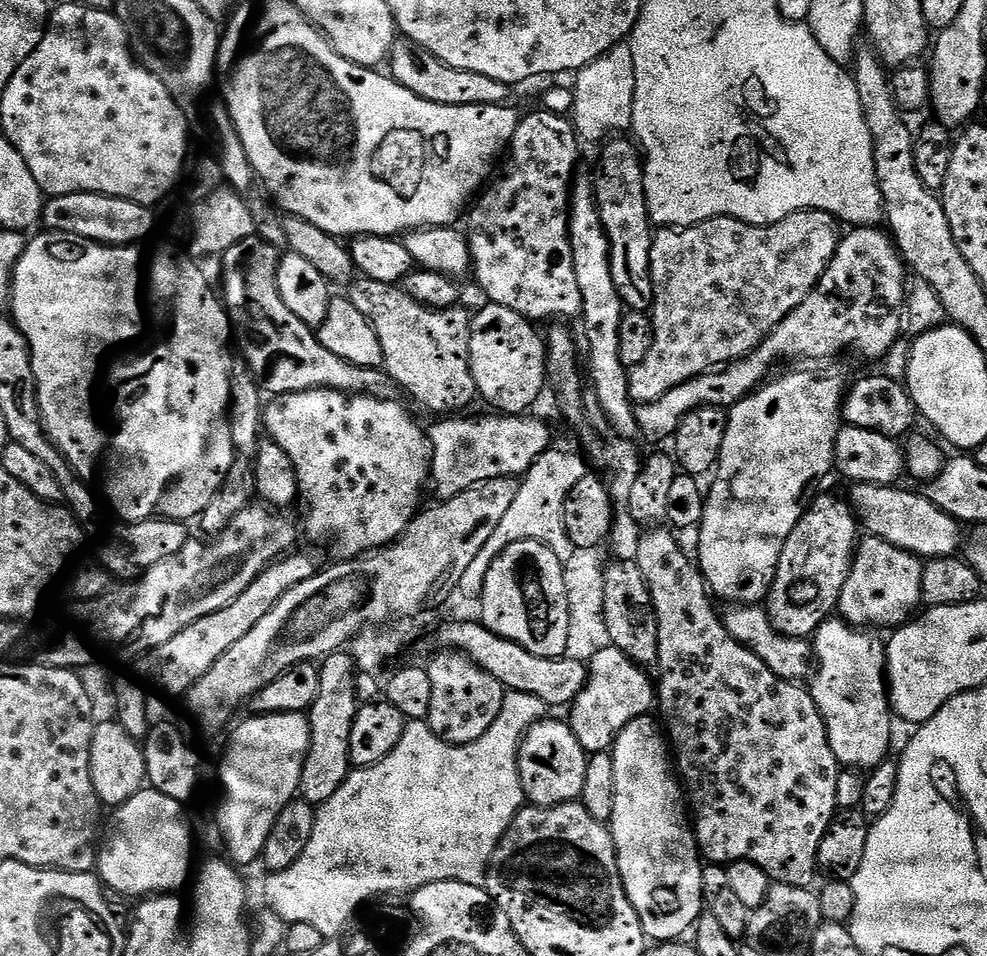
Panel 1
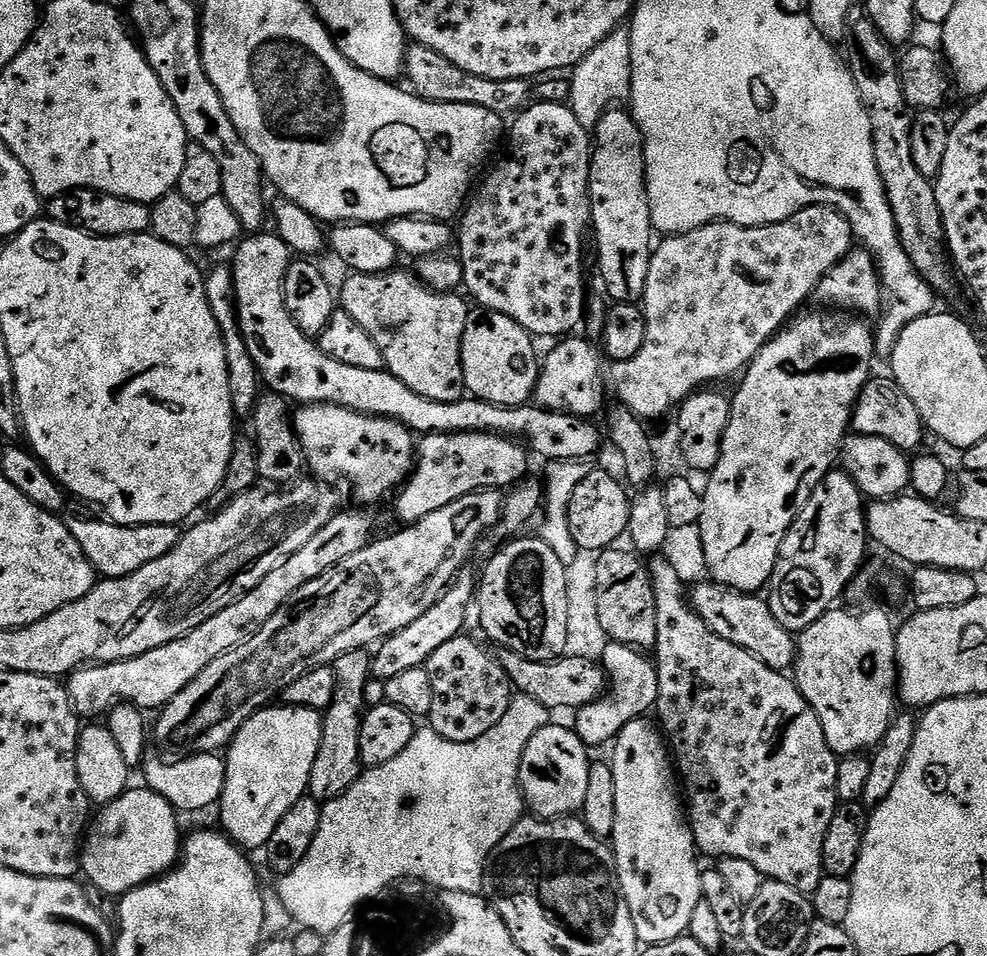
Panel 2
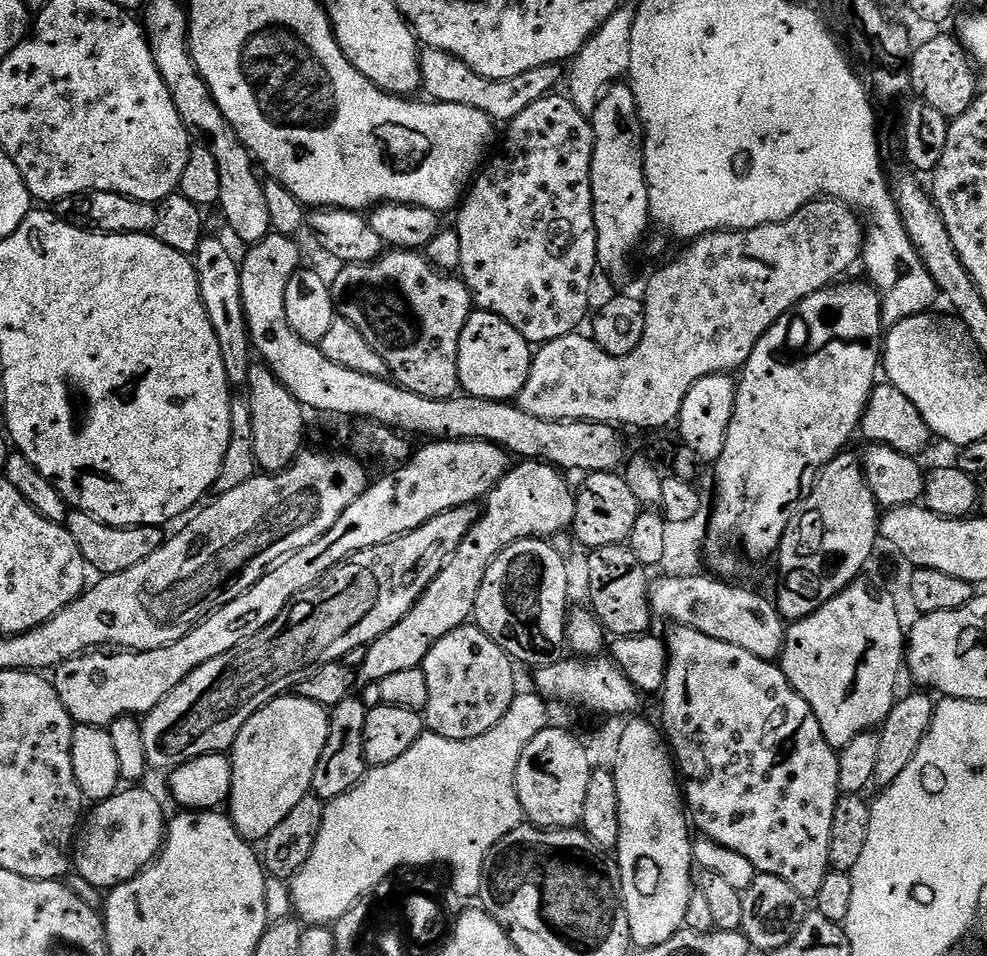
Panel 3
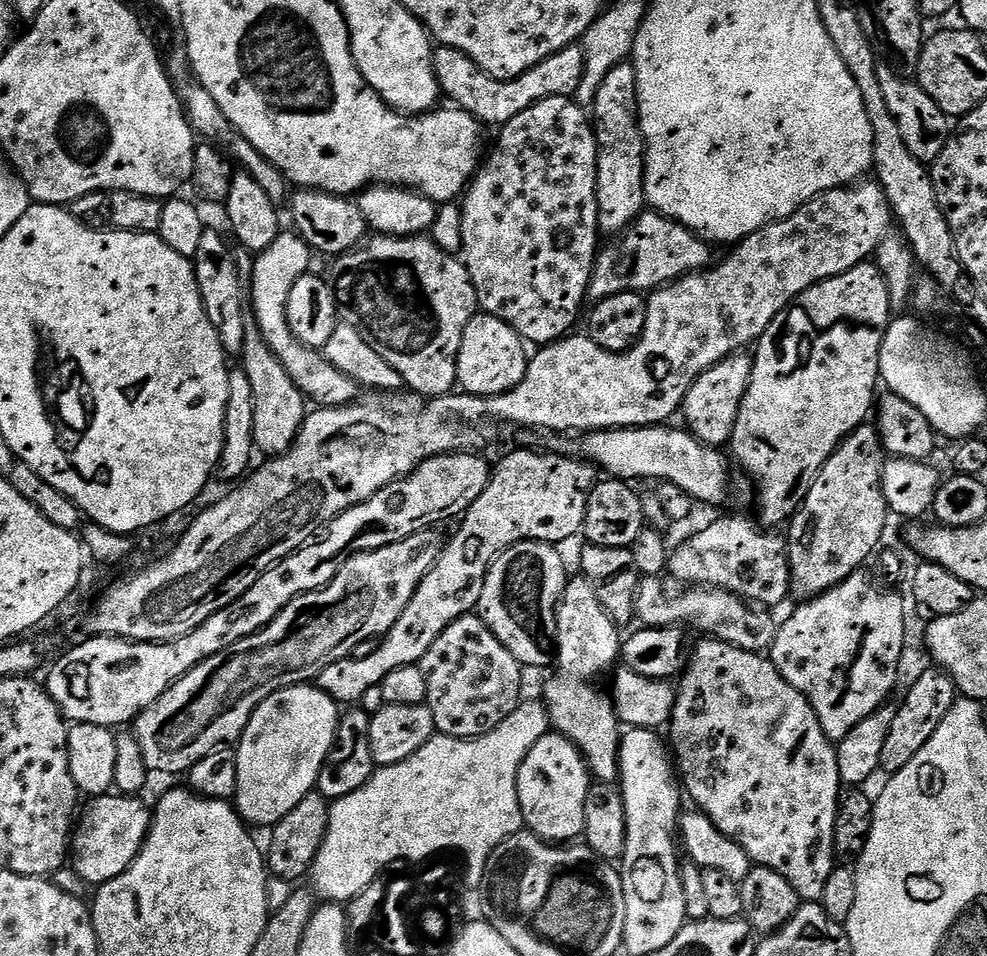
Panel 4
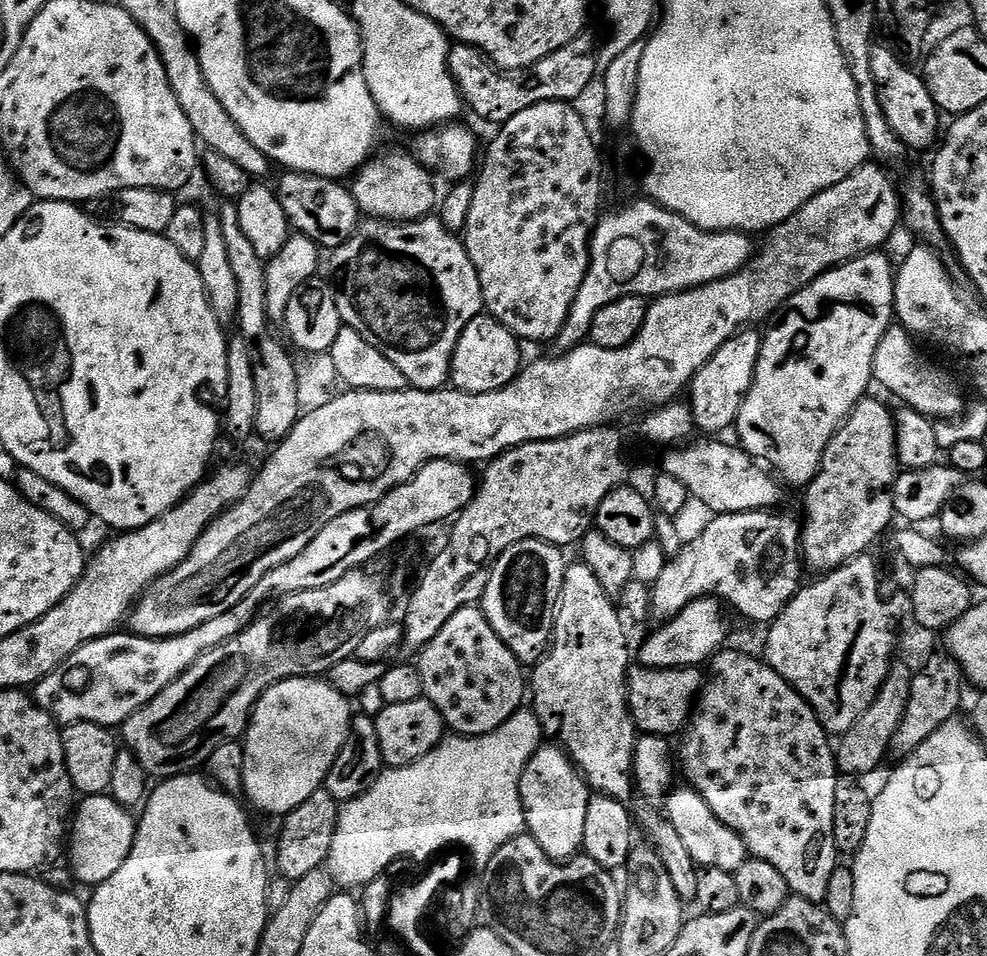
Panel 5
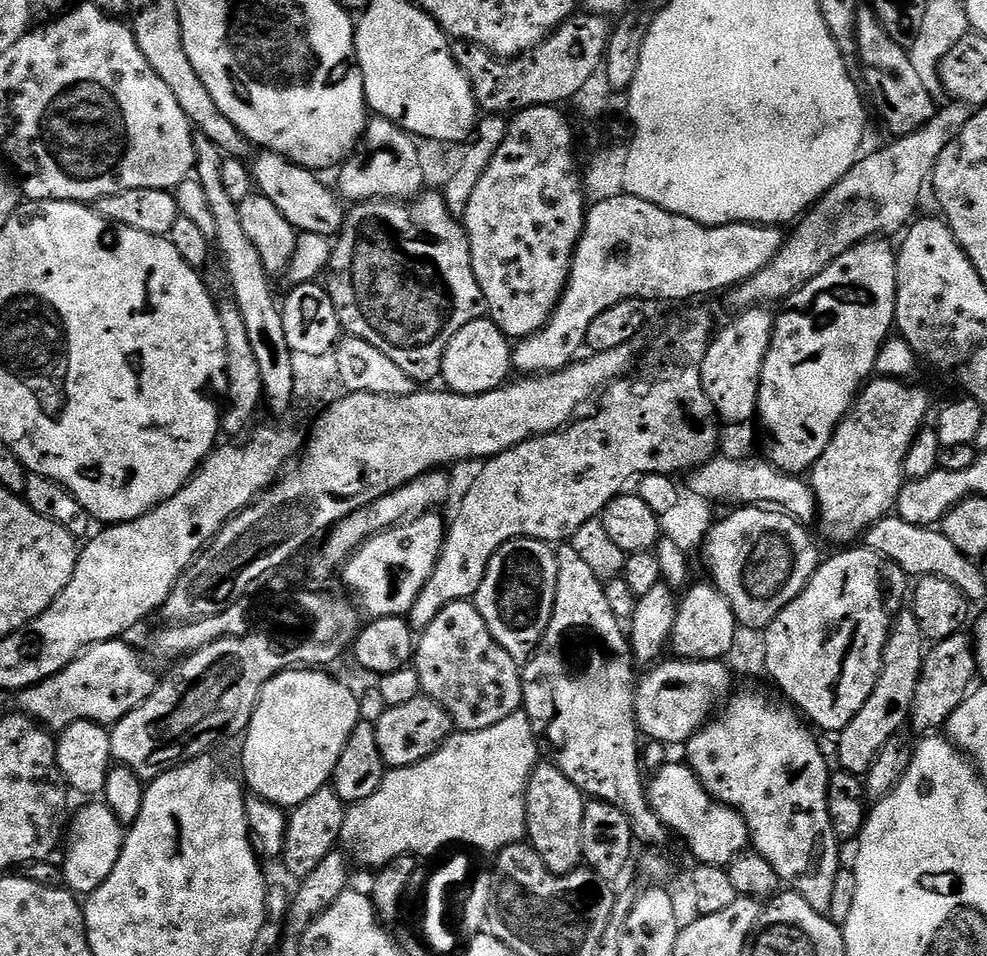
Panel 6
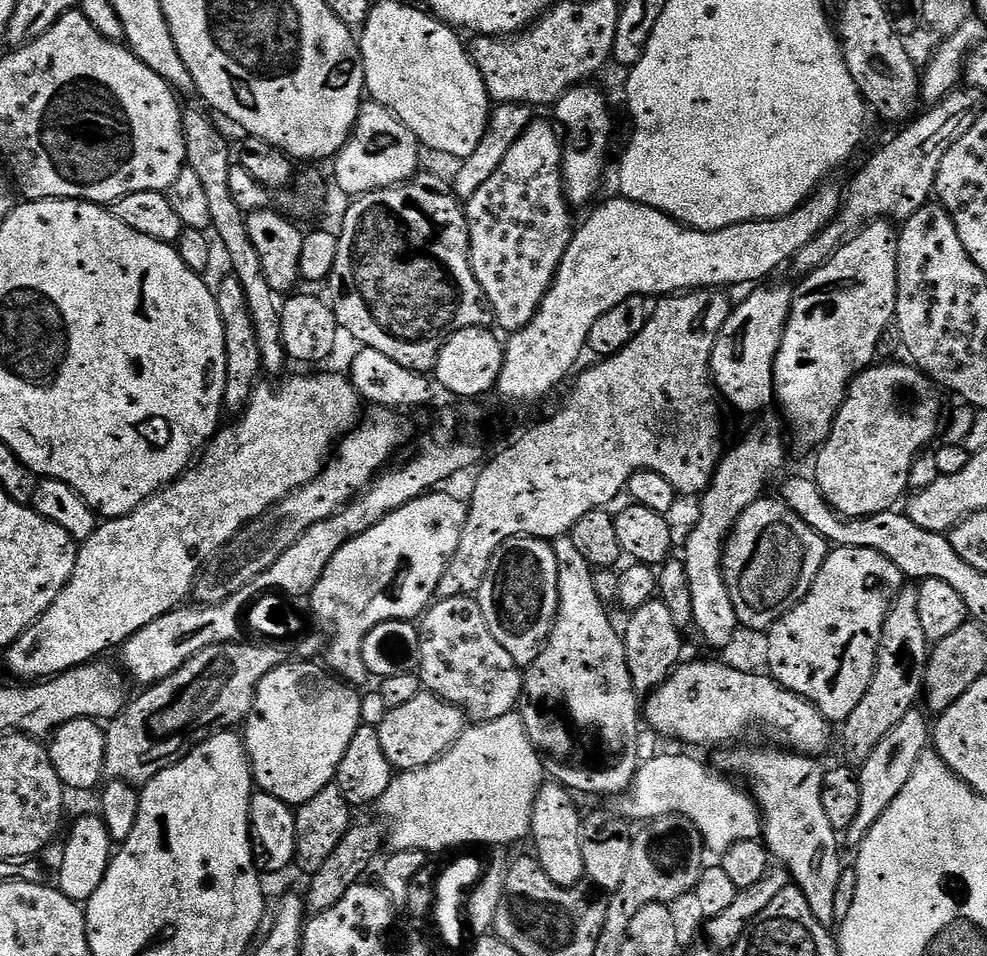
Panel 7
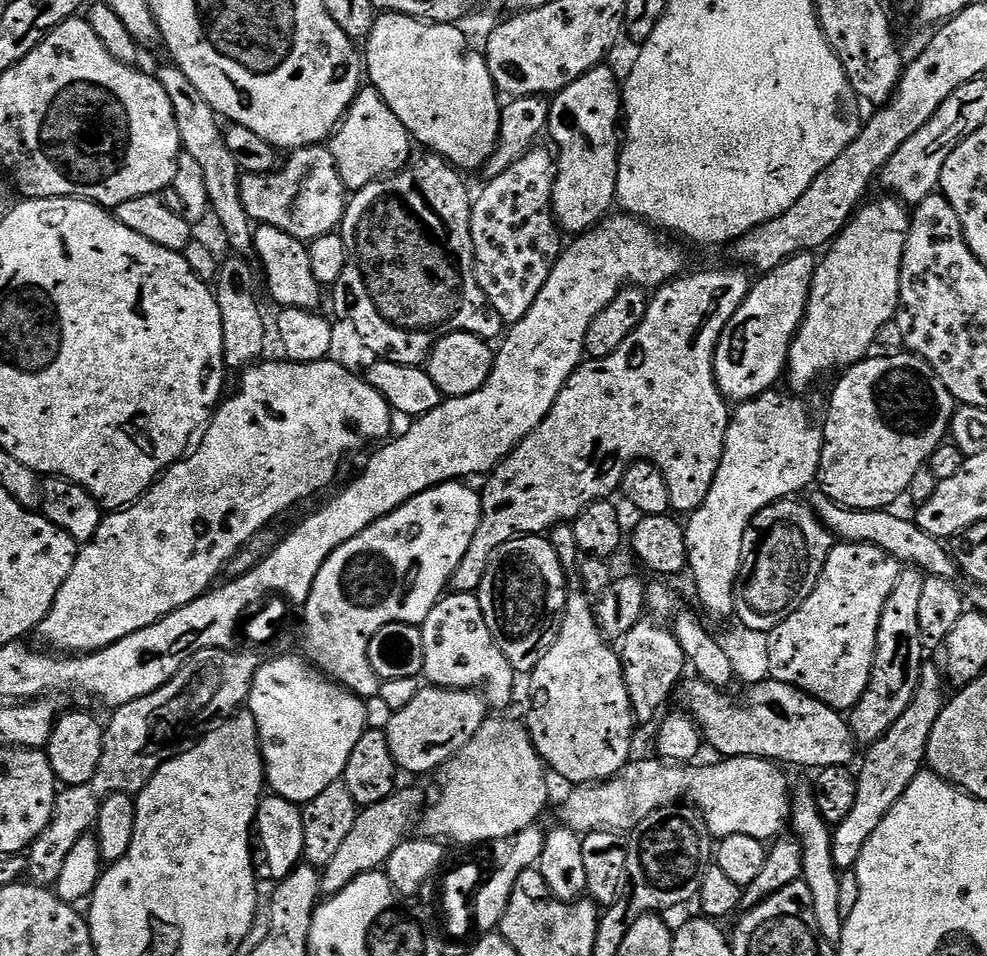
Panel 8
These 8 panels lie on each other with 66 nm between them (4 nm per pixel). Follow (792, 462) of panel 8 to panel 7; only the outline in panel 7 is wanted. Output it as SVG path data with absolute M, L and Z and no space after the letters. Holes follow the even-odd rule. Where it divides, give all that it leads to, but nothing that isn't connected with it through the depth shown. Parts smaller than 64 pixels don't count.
M779 419L764 420L761 424L756 424L748 432L748 437L741 442L737 448L732 448L723 453L719 466L716 467L716 477L712 484L699 497L700 517L696 520L696 525L692 528L692 533L688 536L688 541L684 544L684 554L682 561L685 564L686 578L692 587L693 596L693 622L695 631L700 631L700 636L712 648L723 650L731 638L734 637L738 627L736 611L732 596L728 592L728 584L724 581L724 546L728 542L728 535L732 533L732 528L738 522L738 518L748 509L755 500L761 499L764 487L779 474L784 468L784 463L788 460L788 452L784 449L784 436L780 433Z

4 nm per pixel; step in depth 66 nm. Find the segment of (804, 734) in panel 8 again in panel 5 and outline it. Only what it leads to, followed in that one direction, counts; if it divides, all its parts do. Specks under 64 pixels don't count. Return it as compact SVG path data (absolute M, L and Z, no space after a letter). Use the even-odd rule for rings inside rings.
M629 667L628 711L637 729L650 736L672 738L674 735L675 737L687 725L689 715L699 697L702 687L702 672L700 676L700 671L699 667Z

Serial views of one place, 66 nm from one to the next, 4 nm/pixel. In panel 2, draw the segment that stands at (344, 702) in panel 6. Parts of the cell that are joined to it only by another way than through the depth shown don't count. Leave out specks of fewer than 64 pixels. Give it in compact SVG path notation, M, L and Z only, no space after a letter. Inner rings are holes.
M265 706L254 713L226 749L226 782L218 811L228 839L244 850L263 849L264 844L270 842L270 834L274 834L274 826L282 822L282 814L286 814L286 810L290 810L290 806L307 793L310 770L314 766L314 758L318 758L318 746L322 742L324 721L321 713L312 708L272 707L276 706Z

